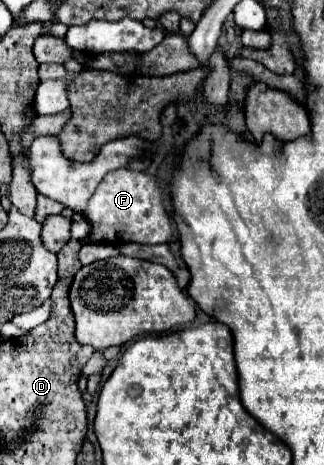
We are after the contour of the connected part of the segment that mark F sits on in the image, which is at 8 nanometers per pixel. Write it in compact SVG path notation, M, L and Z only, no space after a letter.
M128 168L112 170L98 184L96 192L88 200L86 210L82 212L92 232L88 236L94 244L112 244L122 246L128 242L138 244L168 244L172 240L172 216L164 208L164 194L160 188L160 180L146 172L134 172Z

